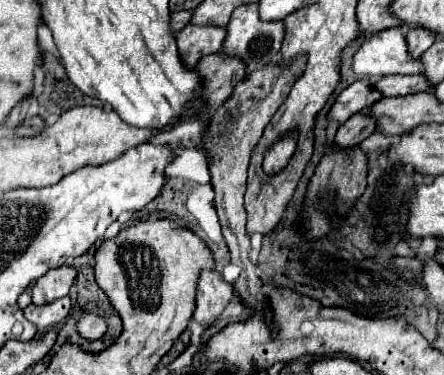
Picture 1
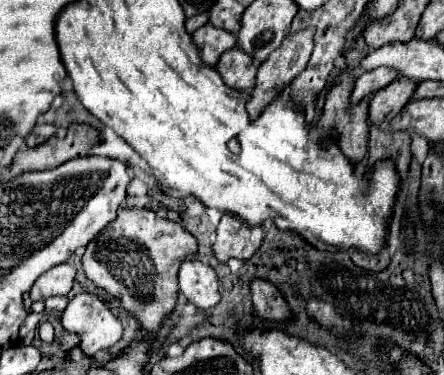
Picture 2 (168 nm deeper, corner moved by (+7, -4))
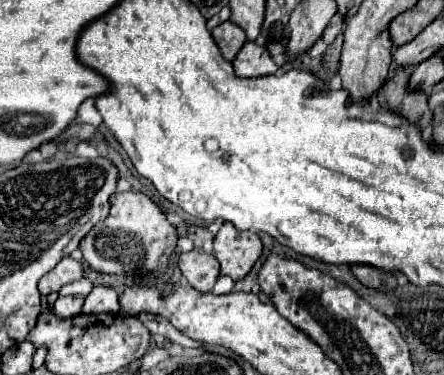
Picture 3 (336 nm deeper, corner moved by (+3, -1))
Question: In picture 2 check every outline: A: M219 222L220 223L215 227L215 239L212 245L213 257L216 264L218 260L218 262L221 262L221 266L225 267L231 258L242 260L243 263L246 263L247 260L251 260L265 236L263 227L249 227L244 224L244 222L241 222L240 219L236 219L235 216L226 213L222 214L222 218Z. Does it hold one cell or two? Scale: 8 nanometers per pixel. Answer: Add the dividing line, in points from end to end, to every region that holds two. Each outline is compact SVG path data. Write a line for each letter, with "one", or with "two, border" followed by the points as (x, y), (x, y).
A: one

